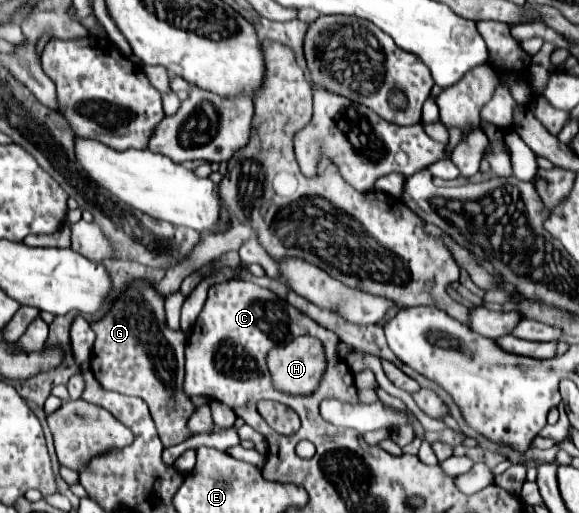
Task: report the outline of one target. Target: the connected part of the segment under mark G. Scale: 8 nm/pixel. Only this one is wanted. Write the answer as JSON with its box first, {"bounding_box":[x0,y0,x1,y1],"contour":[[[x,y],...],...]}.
{"bounding_box":[90,283,194,447],"contour":[[[134,283],[114,303],[114,309],[102,321],[94,323],[92,329],[96,333],[96,343],[90,365],[98,383],[108,391],[144,399],[164,447],[182,443],[190,435],[186,423],[194,411],[194,405],[184,391],[186,335],[166,327],[164,299],[152,285]]]}

